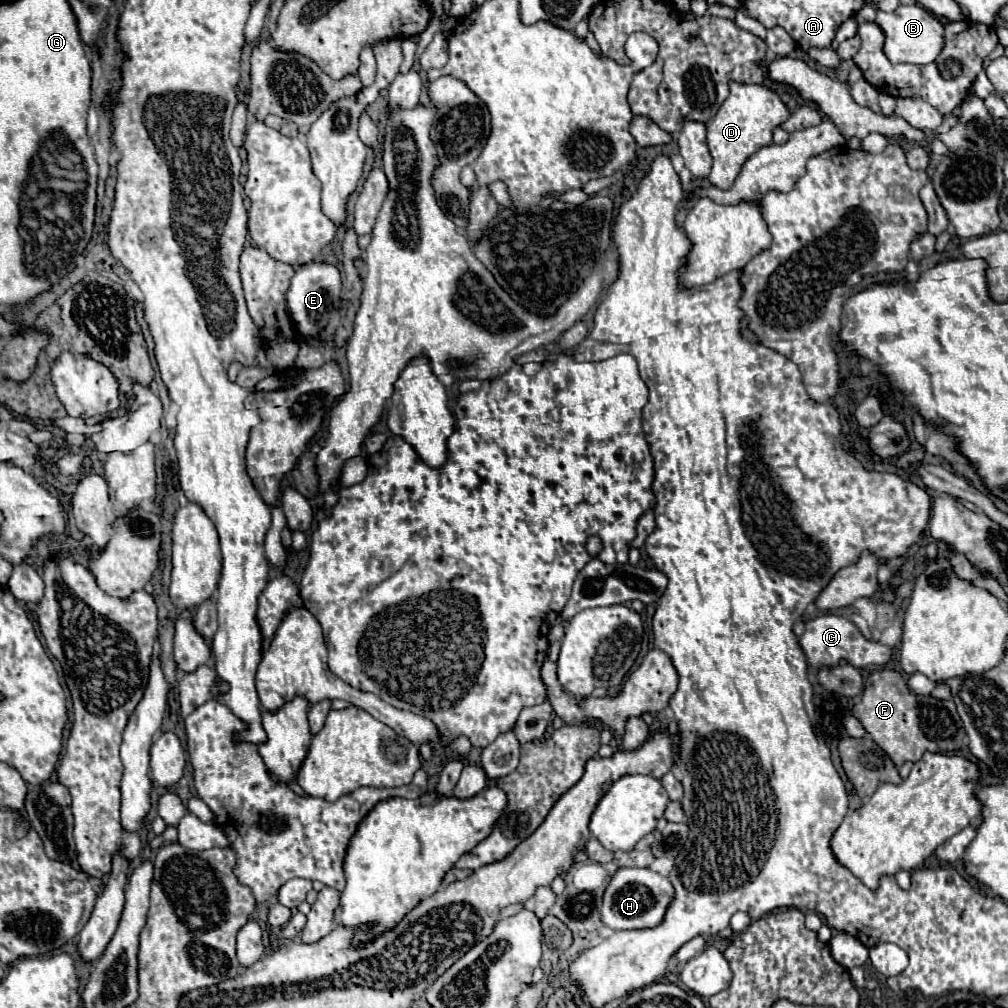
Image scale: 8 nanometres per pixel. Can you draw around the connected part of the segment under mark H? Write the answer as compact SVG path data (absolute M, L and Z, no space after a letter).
M619 868L605 894L603 894L603 908L601 908L601 922L613 930L633 930L633 928L653 928L657 926L669 902L673 900L673 886L669 878L653 872L649 868Z

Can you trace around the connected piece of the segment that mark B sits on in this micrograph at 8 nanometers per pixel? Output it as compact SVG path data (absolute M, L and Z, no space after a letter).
M899 6L893 12L877 10L875 24L881 26L885 32L885 46L883 52L893 64L907 62L907 64L929 64L933 62L939 52L943 50L943 22L927 12L923 6Z

